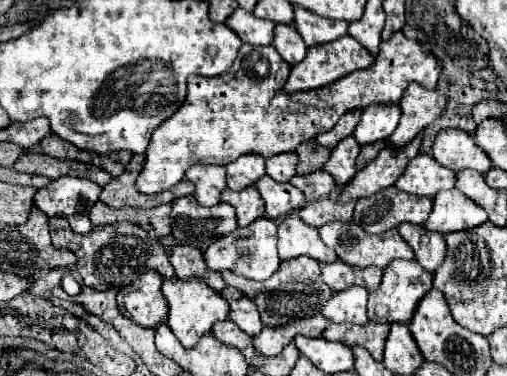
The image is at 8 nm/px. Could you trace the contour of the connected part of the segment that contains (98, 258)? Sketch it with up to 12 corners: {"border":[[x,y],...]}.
{"border":[[51,217],[55,247],[77,255],[83,283],[121,289],[149,269],[175,277],[159,239],[135,223],[77,235]]}

